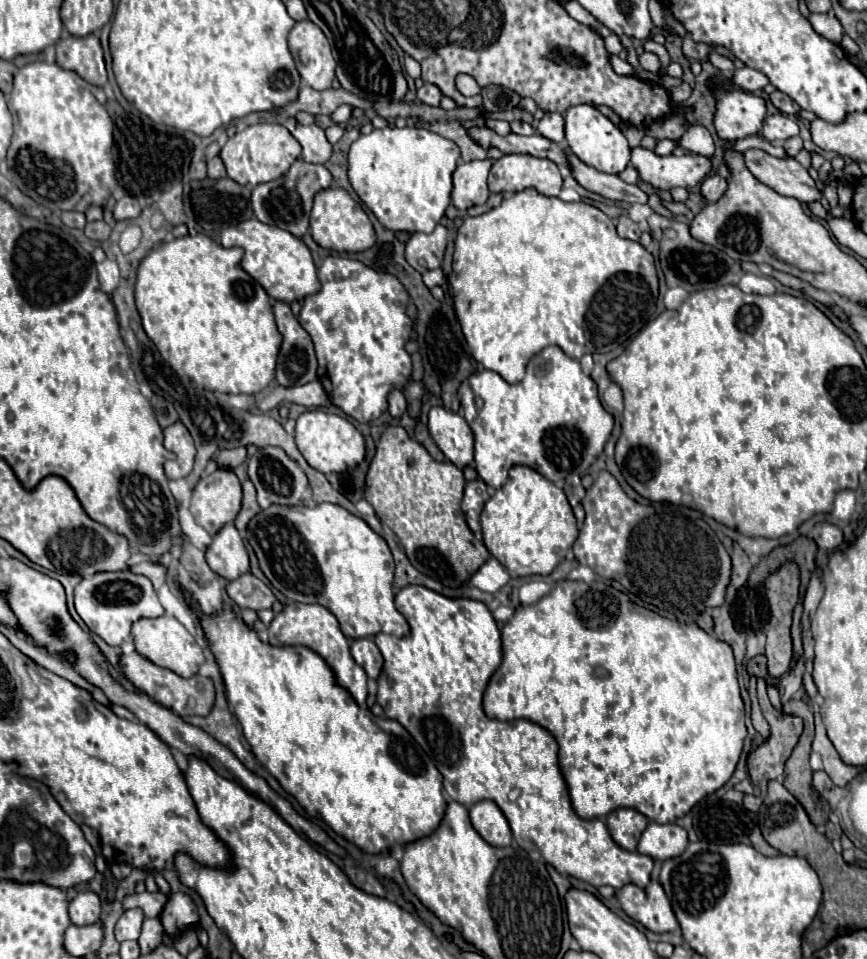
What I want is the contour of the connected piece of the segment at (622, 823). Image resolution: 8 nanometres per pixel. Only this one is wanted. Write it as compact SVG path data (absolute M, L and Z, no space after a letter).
M621 808L621 810L613 810L605 818L605 824L607 824L613 840L621 848L633 852L637 848L641 832L647 828L647 818L637 810Z

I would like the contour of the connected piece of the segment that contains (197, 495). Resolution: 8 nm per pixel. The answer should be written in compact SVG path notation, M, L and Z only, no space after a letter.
M215 470L197 482L189 510L197 524L215 536L225 524L235 522L241 500L241 482L237 476L231 470Z

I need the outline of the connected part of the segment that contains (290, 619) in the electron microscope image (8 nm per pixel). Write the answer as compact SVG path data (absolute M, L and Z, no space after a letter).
M287 604L271 622L269 626L269 642L271 644L283 644L283 646L307 646L313 652L317 652L337 674L337 682L351 692L351 696L357 700L361 708L367 708L366 699L368 696L368 676L365 670L353 660L351 646L345 634L341 632L341 626L337 618L323 608L321 604Z

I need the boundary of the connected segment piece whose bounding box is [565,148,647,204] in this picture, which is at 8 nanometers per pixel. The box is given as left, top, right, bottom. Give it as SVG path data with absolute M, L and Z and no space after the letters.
M565 148L565 154L567 154L567 164L569 164L569 174L585 190L595 192L609 200L623 200L629 204L633 204L633 202L645 204L647 202L647 194L639 186L623 182L615 174L605 174L605 172L597 172L595 168L589 168L589 164L577 160L577 156L573 156L573 152L569 148Z

